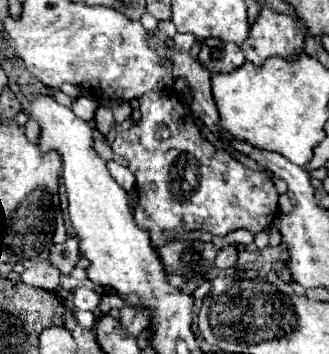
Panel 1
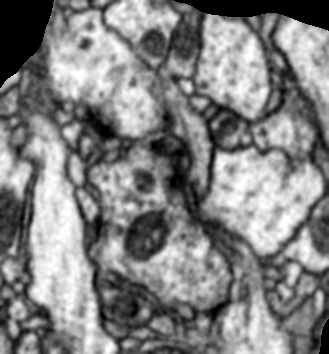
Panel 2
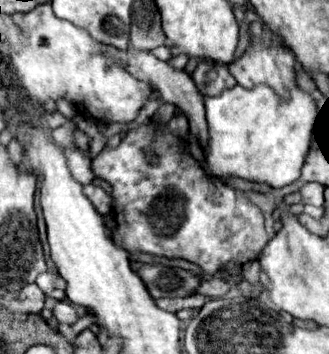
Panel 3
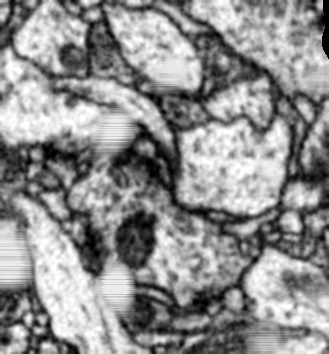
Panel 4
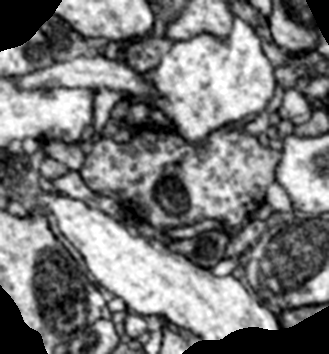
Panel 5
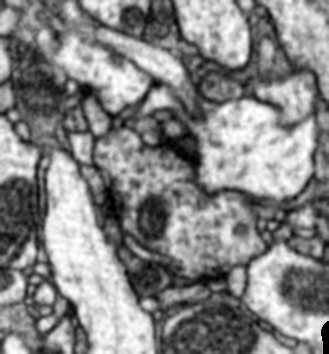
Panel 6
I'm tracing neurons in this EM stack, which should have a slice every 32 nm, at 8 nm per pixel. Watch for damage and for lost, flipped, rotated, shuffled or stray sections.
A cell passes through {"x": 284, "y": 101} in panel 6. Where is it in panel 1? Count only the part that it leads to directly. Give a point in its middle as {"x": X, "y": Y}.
{"x": 273, "y": 34}

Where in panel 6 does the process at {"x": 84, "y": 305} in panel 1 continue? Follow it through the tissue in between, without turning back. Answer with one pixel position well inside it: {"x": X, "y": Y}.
{"x": 46, "y": 294}

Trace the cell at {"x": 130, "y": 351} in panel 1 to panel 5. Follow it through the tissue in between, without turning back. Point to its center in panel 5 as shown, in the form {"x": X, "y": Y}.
{"x": 176, "y": 353}

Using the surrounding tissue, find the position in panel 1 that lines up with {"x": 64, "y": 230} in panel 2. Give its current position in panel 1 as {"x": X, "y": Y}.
{"x": 105, "y": 204}

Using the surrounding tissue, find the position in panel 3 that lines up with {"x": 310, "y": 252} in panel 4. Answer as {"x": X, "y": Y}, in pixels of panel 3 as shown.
{"x": 328, "y": 230}

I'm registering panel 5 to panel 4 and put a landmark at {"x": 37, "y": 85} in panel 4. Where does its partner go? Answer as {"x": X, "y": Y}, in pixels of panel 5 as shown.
{"x": 10, "y": 89}

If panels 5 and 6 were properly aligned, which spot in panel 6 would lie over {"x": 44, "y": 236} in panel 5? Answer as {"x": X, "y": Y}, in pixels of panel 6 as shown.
{"x": 28, "y": 169}

